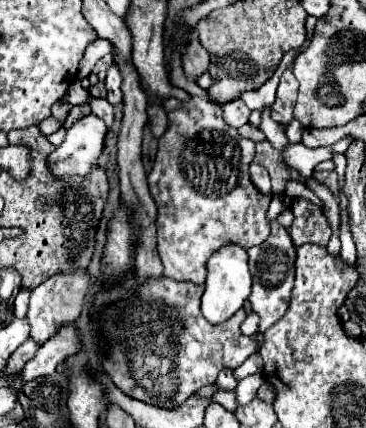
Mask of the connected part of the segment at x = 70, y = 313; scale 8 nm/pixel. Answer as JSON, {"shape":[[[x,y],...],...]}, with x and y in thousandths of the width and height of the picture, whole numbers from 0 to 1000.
{"shape":[[[205,633],[194,643],[189,638],[161,638],[145,643],[139,652],[128,652],[117,666],[107,666],[90,685],[85,685],[85,703],[79,703],[79,727],[74,727],[74,745],[85,759],[79,787],[90,797],[107,797],[107,806],[117,806],[128,792],[139,792],[161,764],[199,755],[232,713],[232,699],[243,668],[243,643],[235,633]]]}

